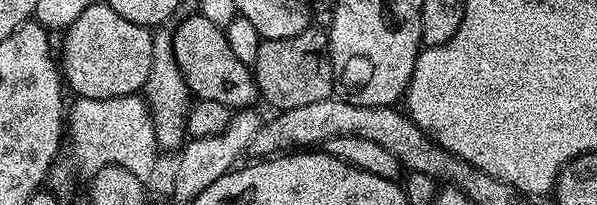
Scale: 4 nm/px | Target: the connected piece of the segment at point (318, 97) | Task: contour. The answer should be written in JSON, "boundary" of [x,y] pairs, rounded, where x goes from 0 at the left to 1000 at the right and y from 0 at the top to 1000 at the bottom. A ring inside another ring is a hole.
{"boundary":[[[516,127],[491,180],[442,190],[430,244],[424,346],[439,502],[456,507],[456,532],[469,546],[518,517],[518,498],[553,488],[561,449],[551,176],[543,141],[539,156],[528,127]]]}

